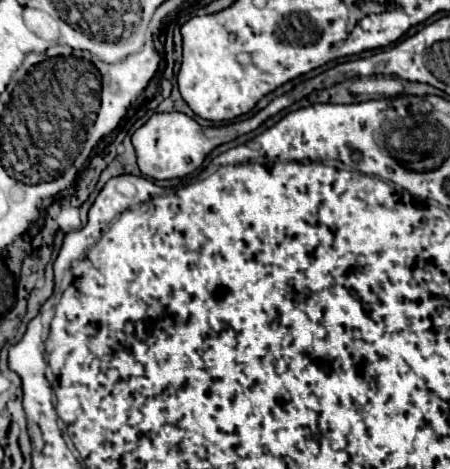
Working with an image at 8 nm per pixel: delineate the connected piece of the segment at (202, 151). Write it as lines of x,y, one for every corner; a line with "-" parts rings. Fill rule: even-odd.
289,94
279,96
275,100
271,100
263,110
259,110
257,114
253,114
247,120
239,120
239,122
231,122
225,126
199,126
193,118
189,118
183,112
169,112
169,114
153,114
135,134
133,134
133,146
137,150
137,162
139,162
139,170
143,172
143,176
153,178
153,180
173,180
173,178
181,178
187,176
191,172
195,172
205,156
225,144
235,140
241,134
247,134
251,130
255,130
257,126
261,126
269,116
281,112
283,108
291,106
293,98

